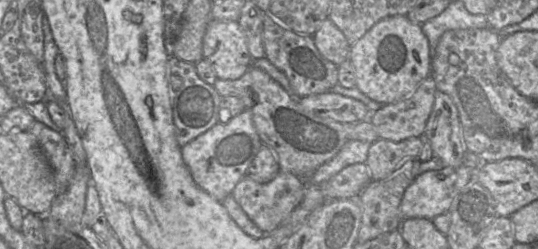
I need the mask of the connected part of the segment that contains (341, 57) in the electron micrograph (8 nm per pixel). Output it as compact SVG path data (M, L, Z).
M329 19L322 22L312 36L321 55L337 66L349 60L349 43L340 29Z

